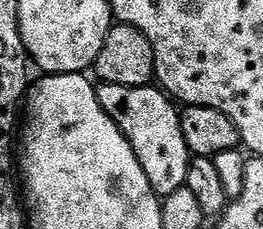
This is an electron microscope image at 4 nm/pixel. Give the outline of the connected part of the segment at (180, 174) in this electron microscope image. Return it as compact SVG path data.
M98 82L96 89L99 105L111 117L111 121L119 125L131 149L135 149L135 157L139 165L143 165L143 173L147 173L151 189L164 197L184 187L191 156L187 141L183 141L181 111L175 106L174 100L157 85L128 87Z

